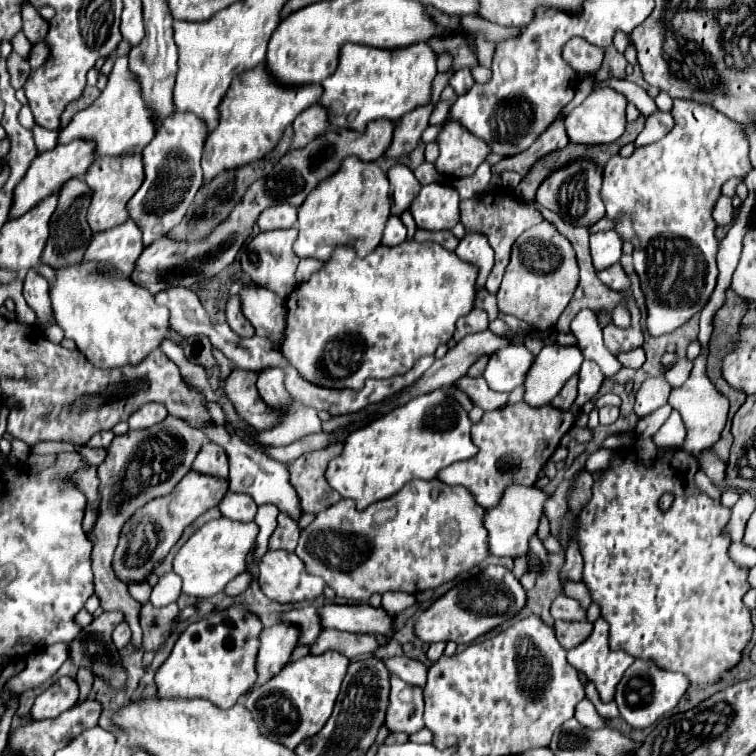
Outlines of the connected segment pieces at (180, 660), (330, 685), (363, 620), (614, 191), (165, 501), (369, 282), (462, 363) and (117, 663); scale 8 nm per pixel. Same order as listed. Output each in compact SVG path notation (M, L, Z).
M237 603L223 611L213 611L205 619L191 623L177 639L171 655L159 667L157 695L163 699L209 699L217 707L233 707L257 681L257 651L261 619Z
M337 651L305 655L297 661L287 663L281 673L271 677L265 685L255 687L245 701L245 709L257 723L259 733L291 749L295 749L303 739L317 735L331 717L335 699L341 689L341 681L347 673L347 665L349 659Z
M329 603L319 609L323 627L353 631L353 633L379 633L383 637L393 637L393 619L381 605L335 605Z
M673 99L671 115L675 115L675 127L661 141L637 147L631 157L613 155L607 161L605 183L601 187L601 199L607 209L605 217L615 221L615 231L623 241L631 241L635 245L633 265L647 297L649 315L645 327L651 335L675 331L709 301L717 281L715 257L719 251L713 207L721 197L721 187L727 179L745 177L751 171L749 139L737 121L715 111L715 107L695 103L693 99Z
M189 471L179 481L179 485L171 495L153 499L151 503L147 503L147 507L141 507L139 511L135 511L131 521L123 525L123 533L113 557L115 575L127 585L147 581L155 565L159 565L167 557L171 547L179 541L179 537L183 535L183 529L191 525L207 509L215 507L223 499L227 489L229 489L229 483L225 479L215 479L215 477Z
M405 241L401 245L395 247L387 247L387 245L379 245L373 253L369 253L367 257L359 257L357 251L353 247L339 247L339 251L335 251L335 255L331 255L331 259L325 263L325 267L311 275L309 281L301 283L287 299L287 329L285 329L285 341L281 345L283 355L287 355L287 359L291 361L293 367L297 367L301 371L301 375L305 379L311 379L313 383L325 385L325 387L351 387L351 389L363 389L365 379L389 379L393 375L403 375L407 373L413 363L423 357L423 355L433 355L435 349L439 345L445 345L455 331L455 323L459 317L467 315L473 307L475 307L475 297L477 297L477 275L479 269L473 263L467 263L463 259L459 259L455 255L455 251L447 251L445 247L441 247L439 243L417 243L417 241Z
M479 331L473 335L467 335L465 339L461 339L453 349L447 351L447 355L443 359L437 359L417 381L417 385L405 393L403 397L399 397L395 403L391 403L391 407L395 405L403 405L409 399L415 399L419 395L431 393L443 385L451 385L455 379L459 379L461 375L467 373L467 369L481 357L481 355L491 355L493 351L499 351L503 347L511 347L511 339L503 337L503 335L495 335L493 331Z
M103 613L99 617L95 617L87 627L83 627L79 631L79 635L67 643L69 647L69 661L75 665L75 667L85 667L85 669L91 669L93 675L97 677L105 677L109 681L109 685L113 689L123 689L125 683L127 683L127 669L123 667L123 661L121 661L121 655L119 651L115 649L115 643L111 639L111 633L115 629L115 625L121 621L121 613Z

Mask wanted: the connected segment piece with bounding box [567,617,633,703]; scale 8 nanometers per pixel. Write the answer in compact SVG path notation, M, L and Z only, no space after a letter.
M599 617L593 633L575 649L567 651L567 661L591 679L605 703L613 701L615 687L623 671L633 663L627 651L613 651L609 647L609 623Z

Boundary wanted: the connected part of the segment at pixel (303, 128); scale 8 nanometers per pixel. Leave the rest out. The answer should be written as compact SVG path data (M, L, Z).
M313 105L309 109L305 109L293 123L295 129L295 137L293 137L293 145L291 149L301 149L305 147L311 139L315 139L317 135L321 135L323 131L329 131L331 123L329 123L329 113L323 105Z

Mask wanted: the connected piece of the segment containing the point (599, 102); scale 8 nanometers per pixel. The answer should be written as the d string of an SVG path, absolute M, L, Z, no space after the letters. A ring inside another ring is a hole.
M611 87L593 89L589 97L579 107L575 107L565 119L569 139L573 143L583 143L583 145L617 141L625 131L625 107L627 107L627 99L623 93L617 93Z

